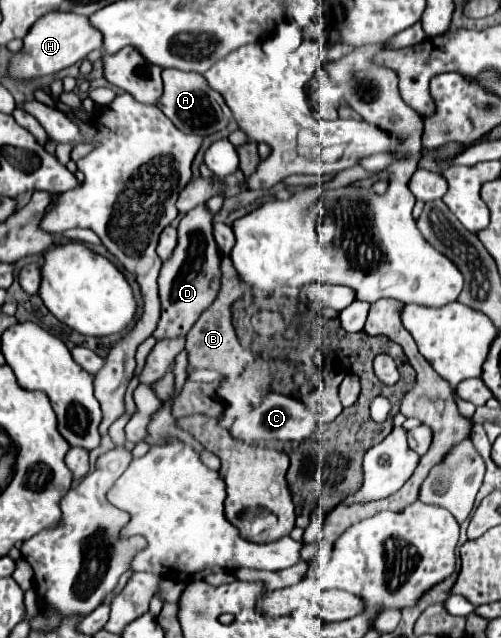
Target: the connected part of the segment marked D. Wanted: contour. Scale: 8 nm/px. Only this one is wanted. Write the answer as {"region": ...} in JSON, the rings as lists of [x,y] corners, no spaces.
{"region":[[[196,207],[188,211],[178,225],[178,245],[174,255],[162,263],[158,287],[160,287],[160,305],[162,317],[154,331],[154,337],[160,339],[176,339],[190,331],[196,315],[200,315],[206,307],[212,305],[214,297],[220,291],[220,251],[212,237],[212,213],[206,207]]]}

